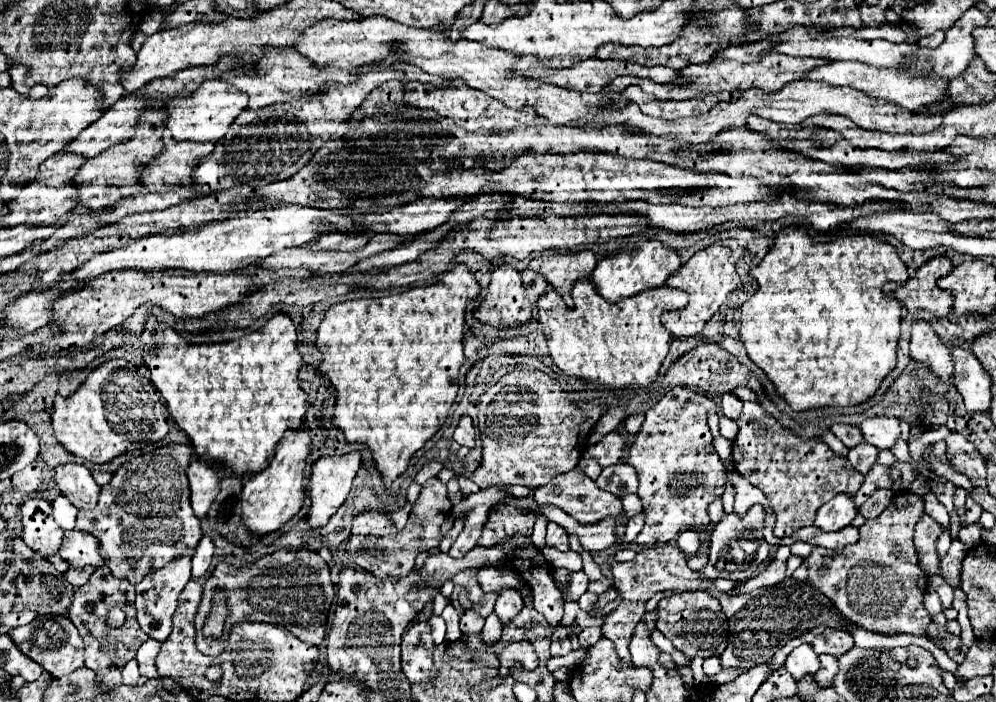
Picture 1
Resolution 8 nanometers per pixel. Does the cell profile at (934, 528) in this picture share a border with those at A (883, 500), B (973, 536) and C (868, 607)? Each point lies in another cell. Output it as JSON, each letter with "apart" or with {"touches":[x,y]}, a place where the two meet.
{"A":"apart","B":"apart","C":{"touches":[915,548]}}

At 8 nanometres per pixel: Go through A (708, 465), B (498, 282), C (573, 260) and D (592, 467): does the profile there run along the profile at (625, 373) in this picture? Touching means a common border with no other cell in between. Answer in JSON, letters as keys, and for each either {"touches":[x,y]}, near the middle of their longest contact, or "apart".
{"A":"apart","B":{"touches":[536,300]},"C":{"touches":[576,281]},"D":"apart"}

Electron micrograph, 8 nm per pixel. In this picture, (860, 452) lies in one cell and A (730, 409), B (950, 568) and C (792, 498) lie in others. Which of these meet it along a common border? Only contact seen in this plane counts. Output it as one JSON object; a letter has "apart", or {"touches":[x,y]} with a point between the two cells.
{"A":"apart","B":"apart","C":{"touches":[854,467]}}

